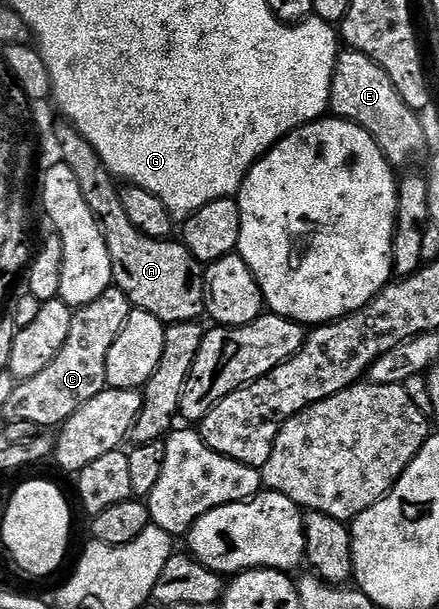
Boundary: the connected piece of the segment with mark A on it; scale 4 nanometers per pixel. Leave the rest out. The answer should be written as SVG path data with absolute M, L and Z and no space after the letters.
M61 124L57 130L57 146L61 149L60 161L67 163L71 172L75 172L75 180L79 180L79 189L83 191L83 200L87 200L91 212L101 224L107 252L111 256L113 265L113 285L118 286L125 293L127 300L135 310L151 312L151 316L155 316L160 322L168 324L198 321L205 314L205 266L203 263L195 260L195 256L191 256L189 249L180 241L152 238L139 232L139 228L135 228L135 224L131 224L131 220L123 208L121 190L113 173L105 167L99 152L95 152L95 148L91 148L89 141L78 130L74 130L68 124Z

